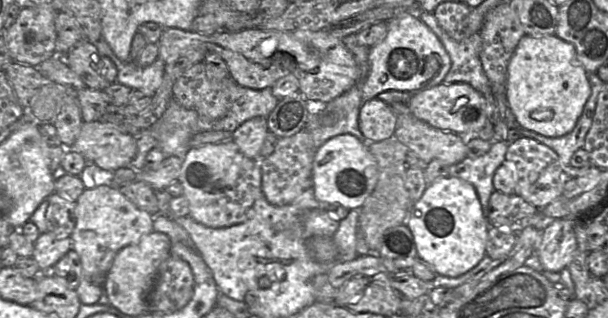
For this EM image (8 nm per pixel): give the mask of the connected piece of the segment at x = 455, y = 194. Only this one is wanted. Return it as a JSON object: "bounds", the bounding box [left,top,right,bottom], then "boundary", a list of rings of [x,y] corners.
{"bounds":[407,176,489,277],"boundary":[[[447,176],[429,184],[412,205],[407,227],[412,233],[418,258],[431,265],[437,275],[459,277],[486,255],[489,224],[475,188],[464,180]]]}

